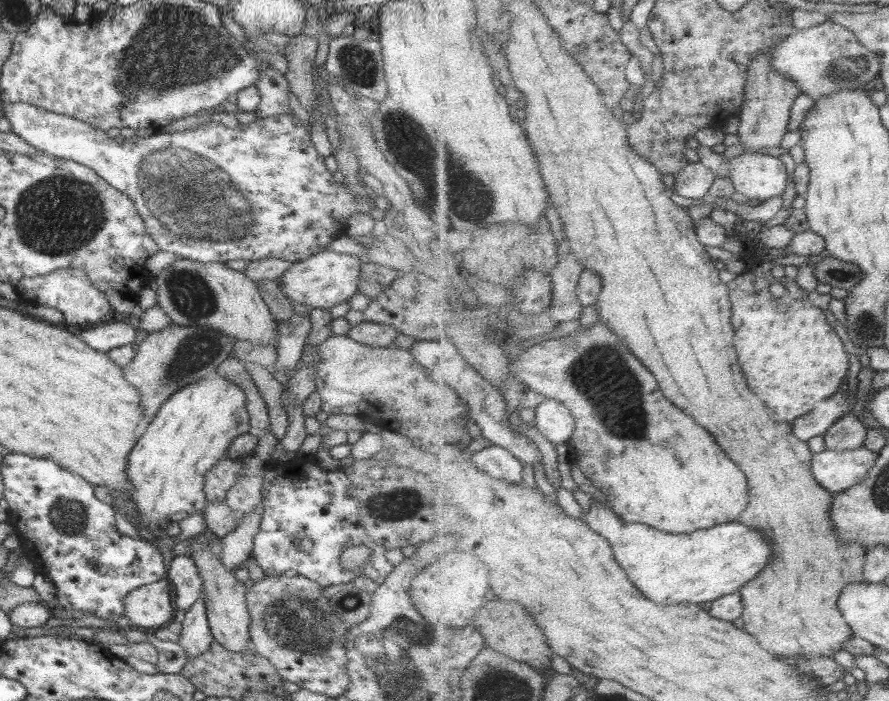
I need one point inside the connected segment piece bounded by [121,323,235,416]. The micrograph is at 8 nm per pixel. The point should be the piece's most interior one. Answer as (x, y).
(166, 361)

